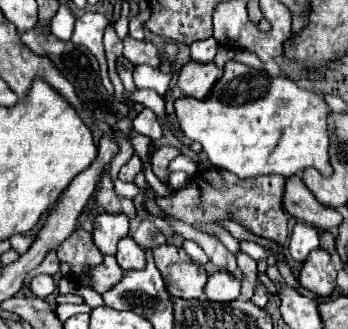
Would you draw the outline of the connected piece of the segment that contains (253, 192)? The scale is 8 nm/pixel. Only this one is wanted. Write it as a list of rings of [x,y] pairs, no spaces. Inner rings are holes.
[[[206,168],[198,170],[194,176],[190,176],[188,186],[184,190],[176,190],[170,196],[158,196],[152,188],[144,194],[144,208],[158,218],[178,218],[186,224],[218,224],[220,220],[234,220],[236,224],[242,224],[250,232],[270,238],[278,244],[284,244],[288,238],[288,218],[282,208],[282,192],[284,192],[284,178],[276,174],[260,176],[260,178],[248,178],[240,180],[236,174],[228,174],[228,170],[220,168]]]

